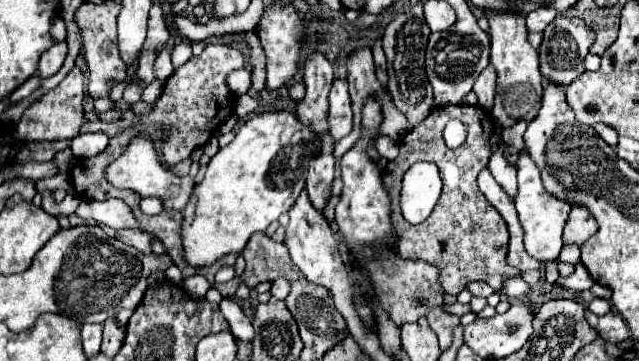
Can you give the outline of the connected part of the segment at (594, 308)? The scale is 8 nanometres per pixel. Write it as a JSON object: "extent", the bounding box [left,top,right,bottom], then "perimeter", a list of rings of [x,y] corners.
{"extent":[588,298,612,316],"perimeter":[[[595,298],[589,305],[588,309],[599,316],[605,315],[612,310],[612,305],[608,300]]]}

